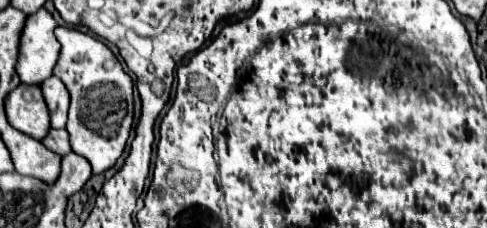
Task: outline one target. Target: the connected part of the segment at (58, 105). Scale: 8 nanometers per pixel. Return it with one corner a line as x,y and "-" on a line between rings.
50,76
42,82
42,94
46,98
46,104
50,108
52,116
52,128
64,128
66,116
68,116
68,90
64,88
64,82
56,76

